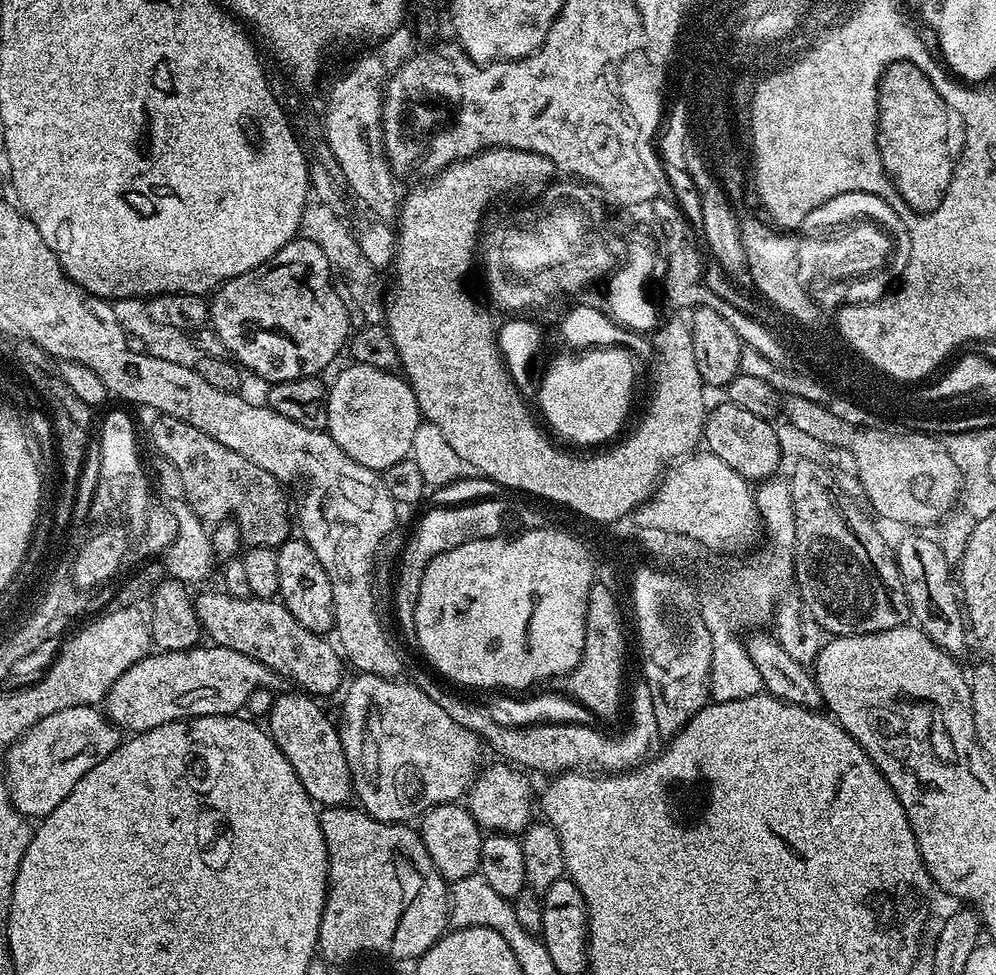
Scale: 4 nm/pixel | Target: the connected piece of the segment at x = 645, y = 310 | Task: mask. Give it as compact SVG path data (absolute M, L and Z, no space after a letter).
M636 226L630 227L627 232L628 242L624 260L615 267L615 270L607 277L606 286L600 290L589 286L582 290L578 296L578 302L590 308L596 308L607 315L613 322L637 333L642 334L653 331L660 322L658 312L652 301L649 300L646 286L656 268L656 260L660 258L660 246L657 237L646 230Z

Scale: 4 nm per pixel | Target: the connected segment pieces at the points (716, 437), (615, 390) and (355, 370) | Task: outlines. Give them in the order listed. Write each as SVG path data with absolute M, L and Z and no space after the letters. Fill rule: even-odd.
M722 402L704 417L702 444L745 480L763 482L777 475L776 467L780 464L780 436L772 429L772 425L771 419L750 414L741 406Z
M609 347L577 352L564 350L561 356L554 357L540 380L540 412L548 419L549 426L576 444L611 441L614 438L612 436L623 426L628 407L632 404L632 387L636 384L636 364L632 361L632 355L629 349Z
M359 363L350 364L350 367L339 371L334 384L328 388L324 405L328 435L359 465L383 472L392 464L409 457L414 433L422 423L422 417L412 387L401 375Z

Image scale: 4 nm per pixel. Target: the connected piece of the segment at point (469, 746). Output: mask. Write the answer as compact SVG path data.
M361 672L353 675L352 685L351 680L347 685L346 691L343 693L344 705L340 708L340 720L338 716L338 727L340 730L340 741L342 742L342 750L346 754L346 762L352 771L352 790L355 799L358 801L359 807L367 812L369 816L373 816L376 820L381 820L387 824L407 823L419 819L425 812L431 808L436 808L438 805L446 803L455 803L459 801L470 789L473 780L476 778L476 773L479 772L482 761L480 754L484 751L482 742L475 732L460 726L457 722L449 717L448 713L438 706L430 696L424 694L422 690L407 680L399 680L386 676L375 676L374 674L366 674Z

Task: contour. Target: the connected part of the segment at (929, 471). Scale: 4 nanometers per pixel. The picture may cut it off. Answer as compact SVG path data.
M788 396L783 401L782 416L804 436L817 436L824 444L848 448L856 463L860 488L868 499L867 507L881 521L909 524L912 530L928 530L928 527L940 524L957 507L960 488L962 492L962 473L954 458L950 458L943 439L915 430L879 432L876 428L851 428L846 421L839 420L828 406L810 402L810 398L801 396Z

